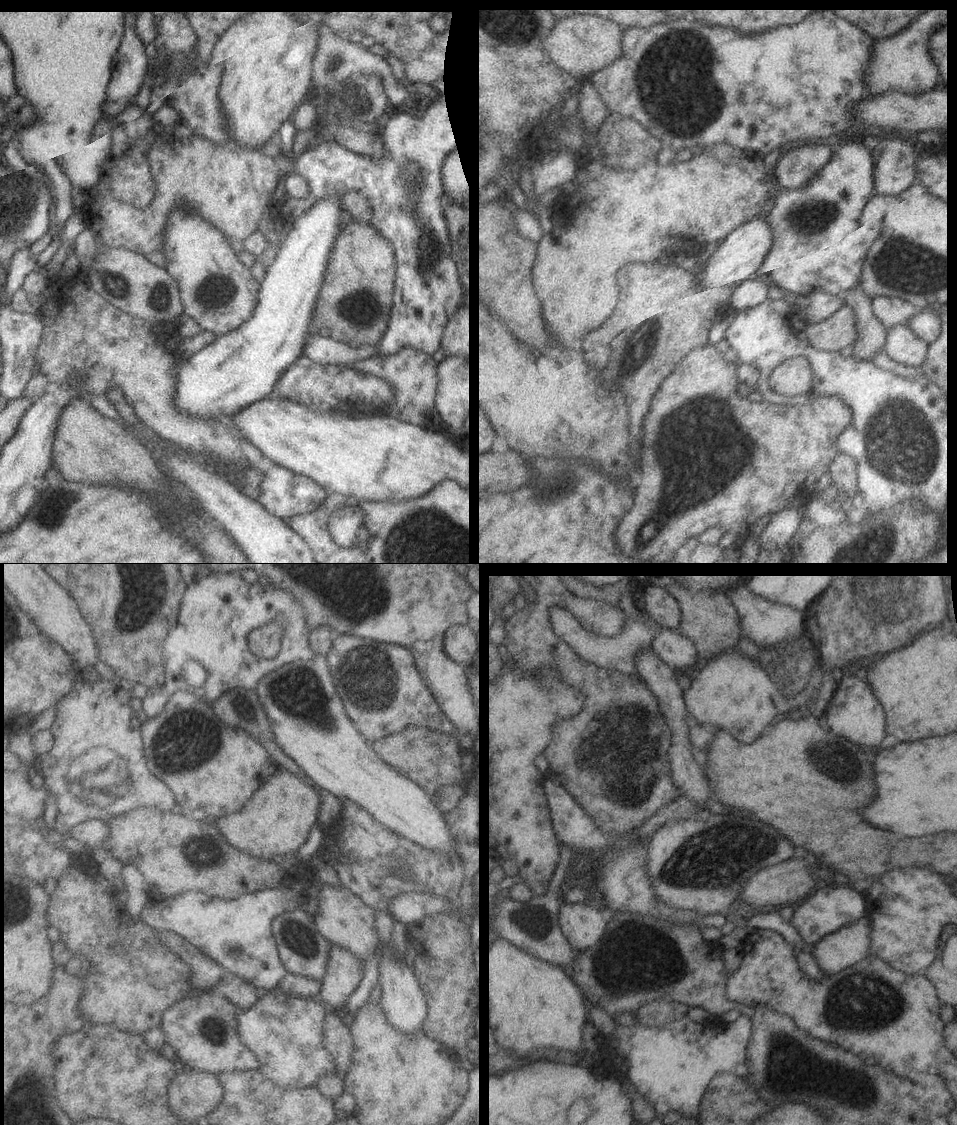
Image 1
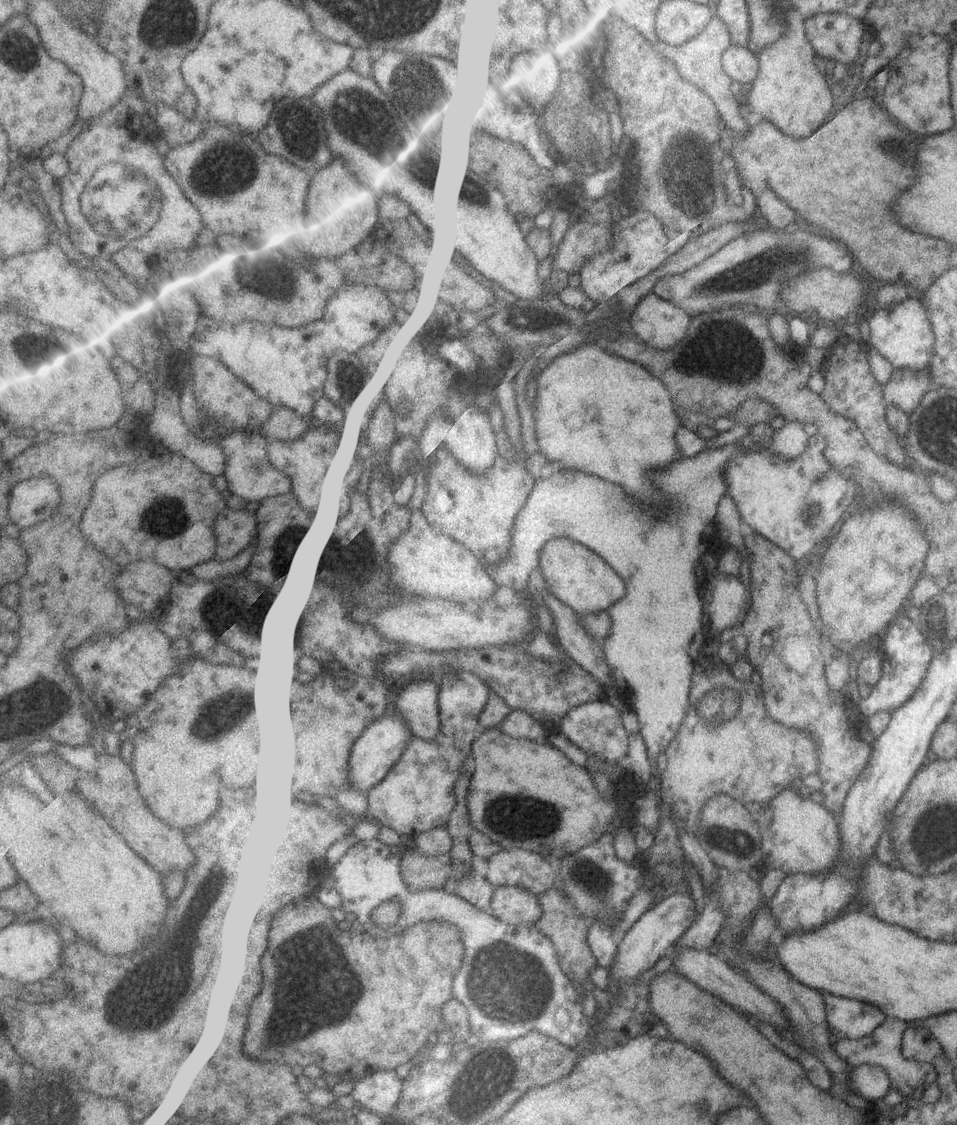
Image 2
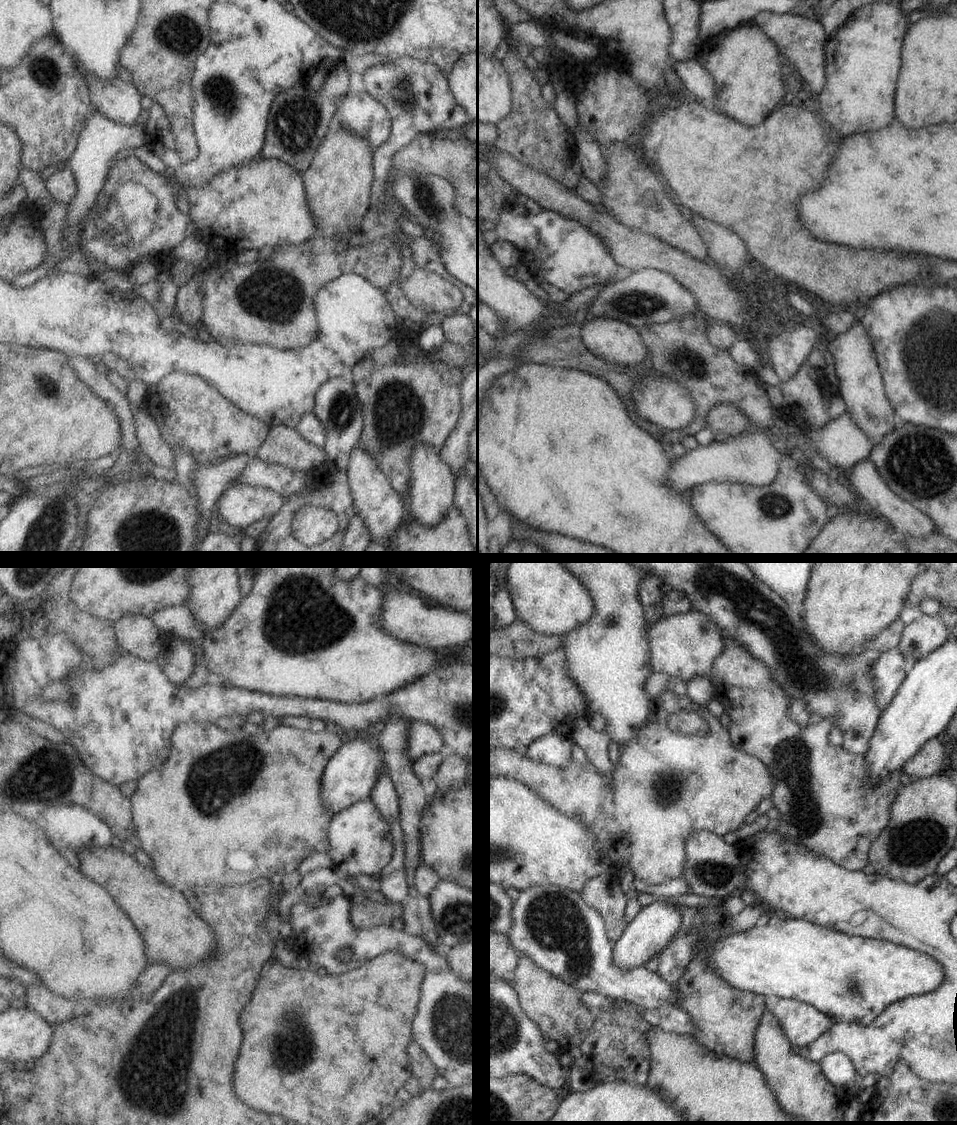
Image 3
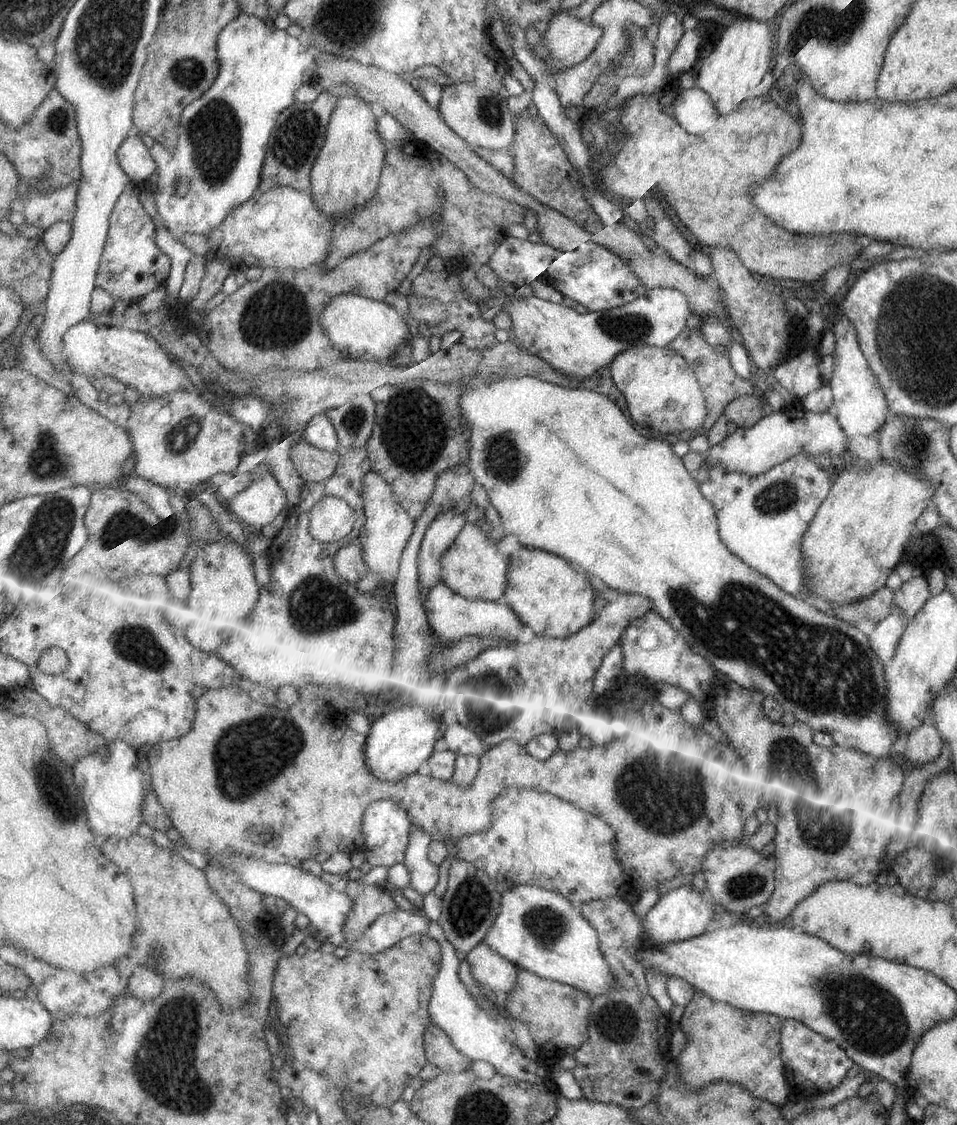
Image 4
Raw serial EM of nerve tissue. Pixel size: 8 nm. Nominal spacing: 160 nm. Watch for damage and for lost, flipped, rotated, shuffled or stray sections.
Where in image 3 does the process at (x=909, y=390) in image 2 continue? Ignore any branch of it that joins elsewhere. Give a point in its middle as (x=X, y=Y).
(x=842, y=443)

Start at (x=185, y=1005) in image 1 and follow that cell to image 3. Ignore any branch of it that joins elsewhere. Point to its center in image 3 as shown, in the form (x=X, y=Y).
(x=241, y=505)

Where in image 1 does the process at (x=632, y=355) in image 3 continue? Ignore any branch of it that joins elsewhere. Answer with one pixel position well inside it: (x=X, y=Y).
(x=585, y=926)

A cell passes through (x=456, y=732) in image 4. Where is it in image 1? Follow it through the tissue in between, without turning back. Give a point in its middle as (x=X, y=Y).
(x=819, y=222)

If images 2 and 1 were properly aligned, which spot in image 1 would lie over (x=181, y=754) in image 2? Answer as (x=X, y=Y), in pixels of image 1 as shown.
(x=586, y=244)

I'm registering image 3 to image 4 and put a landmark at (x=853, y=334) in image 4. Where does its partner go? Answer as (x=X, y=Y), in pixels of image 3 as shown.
(x=868, y=354)

